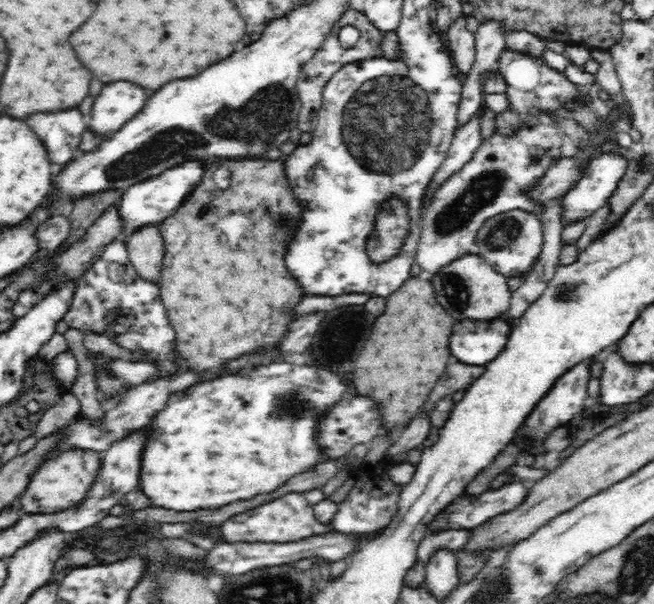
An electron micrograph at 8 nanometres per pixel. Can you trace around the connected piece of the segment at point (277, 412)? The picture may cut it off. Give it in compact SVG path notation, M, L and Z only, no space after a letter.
M269 362L267 365L260 365L250 372L238 372L232 376L220 376L214 378L210 382L202 382L198 386L190 386L184 392L174 392L168 402L166 408L162 412L156 414L156 418L152 420L150 428L152 428L152 436L150 442L146 444L144 450L144 458L142 458L142 474L140 474L140 482L142 482L142 492L152 498L154 506L166 506L172 510L180 510L180 512L188 512L188 510L200 510L200 508L222 508L226 504L238 502L238 500L248 500L256 494L268 494L274 492L276 488L284 486L292 476L300 474L300 472L308 472L313 470L321 461L327 460L326 446L322 446L322 442L318 440L318 432L322 428L322 420L330 414L330 410L336 403L344 398L344 394L348 392L348 386L344 384L342 376L334 374L332 370L324 370L318 366L298 366L298 364L288 364L288 362Z

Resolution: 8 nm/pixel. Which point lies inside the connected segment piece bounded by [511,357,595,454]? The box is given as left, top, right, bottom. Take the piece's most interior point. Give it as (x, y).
(567, 398)

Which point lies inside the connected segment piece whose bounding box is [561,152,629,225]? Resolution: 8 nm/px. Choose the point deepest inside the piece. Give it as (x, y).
(601, 177)

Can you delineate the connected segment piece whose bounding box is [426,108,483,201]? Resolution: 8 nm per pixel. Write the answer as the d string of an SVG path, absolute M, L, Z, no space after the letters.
M482 108L473 114L470 122L455 130L448 154L439 168L438 174L434 176L430 190L427 191L427 201L431 200L433 192L441 185L441 182L452 176L452 173L455 173L461 165L469 161L473 152L476 152L480 146L483 141L480 135L481 116Z

